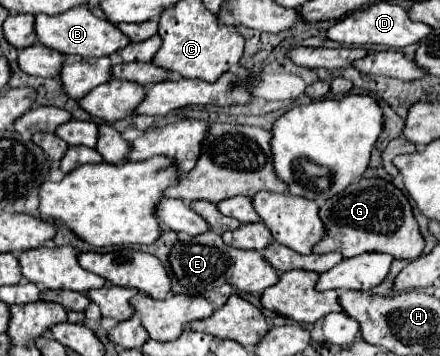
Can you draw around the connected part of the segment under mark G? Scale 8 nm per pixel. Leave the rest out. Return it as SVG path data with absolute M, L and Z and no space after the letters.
M384 179L352 181L344 193L328 199L320 207L318 215L324 221L326 237L316 243L312 253L338 251L344 257L356 257L360 253L388 253L394 259L412 261L420 257L424 249L424 239L418 231L408 197Z

